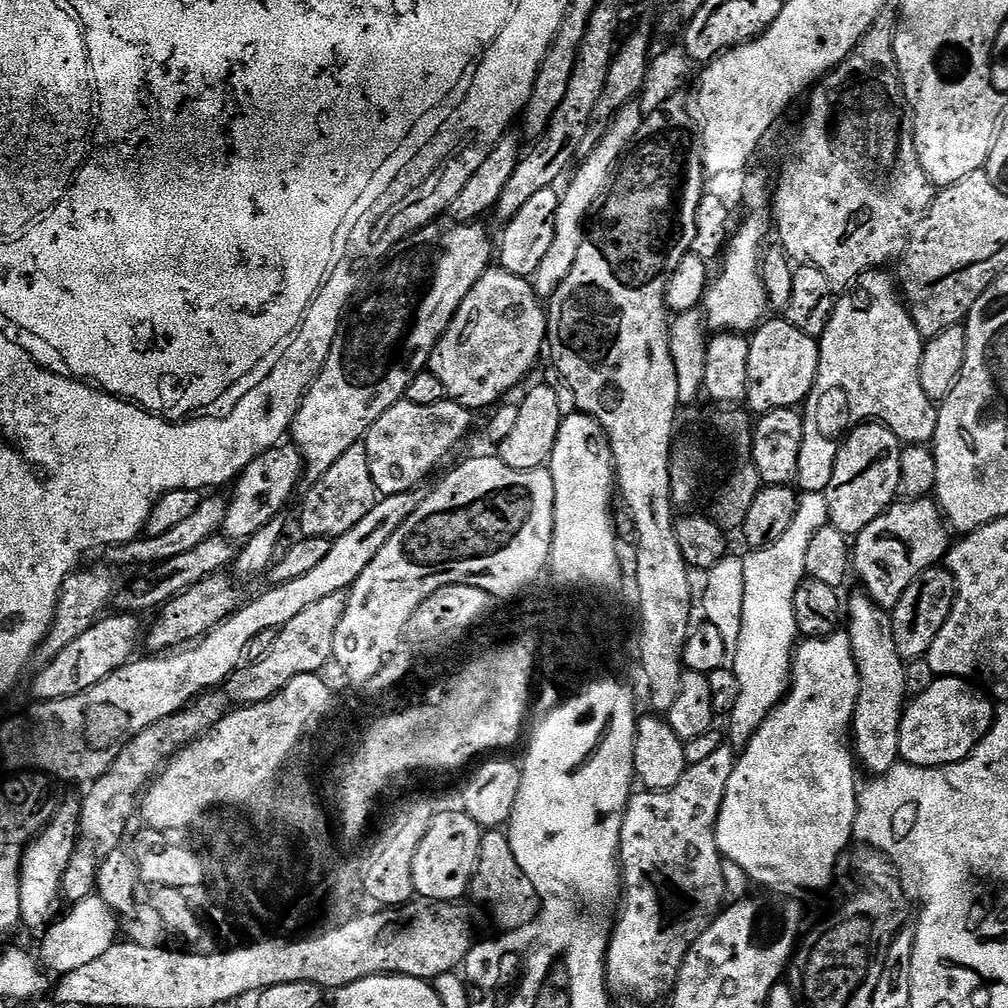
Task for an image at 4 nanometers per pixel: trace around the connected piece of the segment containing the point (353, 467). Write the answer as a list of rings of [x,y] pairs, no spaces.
[[[363,442],[350,446],[317,484],[311,485],[304,496],[304,505],[300,508],[301,537],[326,538],[333,541],[337,536],[346,534],[346,530],[354,530],[370,510],[374,510],[378,493],[374,486],[374,478],[370,474],[370,458],[366,454]]]

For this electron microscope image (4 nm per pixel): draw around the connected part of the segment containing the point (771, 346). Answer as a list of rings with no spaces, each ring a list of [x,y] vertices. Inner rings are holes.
[[[768,318],[751,333],[748,345],[750,358],[746,362],[746,404],[749,404],[756,414],[803,405],[812,392],[818,374],[820,346],[817,337],[802,334],[802,330],[798,330],[787,318]]]

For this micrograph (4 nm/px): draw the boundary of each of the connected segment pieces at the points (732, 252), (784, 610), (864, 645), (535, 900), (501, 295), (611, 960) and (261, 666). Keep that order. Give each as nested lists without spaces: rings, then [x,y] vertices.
[[[756,176],[750,177],[744,184],[744,204],[752,213],[741,222],[737,232],[735,229],[731,233],[722,253],[724,269],[717,276],[715,273],[702,301],[707,327],[716,328],[712,330],[720,334],[751,333],[765,319],[768,308],[761,276],[761,257],[766,248],[764,239],[768,236],[768,228],[770,232],[770,192],[760,185],[760,180]]]
[[[806,492],[797,499],[796,513],[786,529],[786,534],[778,538],[765,548],[749,551],[743,557],[745,568],[745,600],[742,602],[743,631],[738,635],[737,646],[734,651],[734,671],[738,678],[738,698],[734,710],[730,713],[732,720],[732,740],[736,746],[747,744],[760,723],[768,716],[769,712],[783,701],[790,687],[790,665],[792,651],[798,643],[798,633],[794,622],[794,594],[798,586],[806,578],[804,567],[806,566],[806,549],[814,534],[818,530],[829,527],[828,507],[823,492]]]
[[[867,594],[859,595],[852,596],[849,600],[847,597],[846,600],[846,631],[860,675],[860,693],[850,732],[854,737],[855,759],[863,767],[865,764],[872,774],[883,774],[900,760],[900,719],[904,716],[906,707],[906,664],[893,646],[885,613],[884,616],[880,613],[883,612],[881,605]]]
[[[488,830],[481,835],[478,880],[484,883],[484,892],[492,903],[492,916],[501,933],[520,932],[527,929],[524,928],[527,924],[535,925],[542,911],[540,895],[530,878],[526,878],[522,866],[518,866],[518,858],[514,858],[514,850],[503,831]]]
[[[492,266],[482,274],[482,278],[478,278],[478,282],[474,282],[470,294],[462,298],[458,314],[454,314],[446,334],[442,334],[442,338],[434,346],[427,371],[432,372],[438,382],[442,382],[447,399],[469,410],[491,409],[507,397],[504,396],[507,392],[514,391],[527,378],[528,371],[535,366],[536,359],[540,356],[540,351],[545,351],[547,339],[548,313],[532,288],[531,279],[515,276],[505,268]]]
[[[722,746],[710,754],[710,758],[703,762],[691,765],[682,774],[682,778],[673,788],[667,788],[661,792],[649,792],[640,790],[633,795],[628,802],[628,809],[624,811],[624,825],[620,835],[620,850],[618,853],[618,863],[622,873],[622,903],[618,908],[618,915],[614,920],[614,927],[611,929],[608,938],[608,953],[604,959],[604,975],[606,983],[613,993],[620,996],[629,996],[632,1000],[641,1000],[644,1004],[652,1004],[659,996],[667,997],[676,987],[676,979],[680,977],[680,967],[684,965],[684,960],[688,956],[688,951],[700,935],[702,929],[721,911],[720,895],[724,892],[724,868],[722,857],[719,850],[716,849],[716,823],[718,814],[722,806],[722,798],[726,794],[726,786],[730,782],[732,768],[736,765],[738,756],[733,749],[728,746]]]
[[[347,591],[335,592],[322,602],[314,602],[314,606],[306,606],[302,614],[290,618],[284,628],[279,629],[271,637],[272,645],[264,652],[261,660],[253,664],[245,663],[236,669],[226,681],[228,696],[233,705],[249,706],[266,703],[272,696],[282,691],[292,679],[299,675],[319,673],[332,660],[334,646],[334,630],[338,630],[338,622],[342,622],[342,614],[346,612]]]

